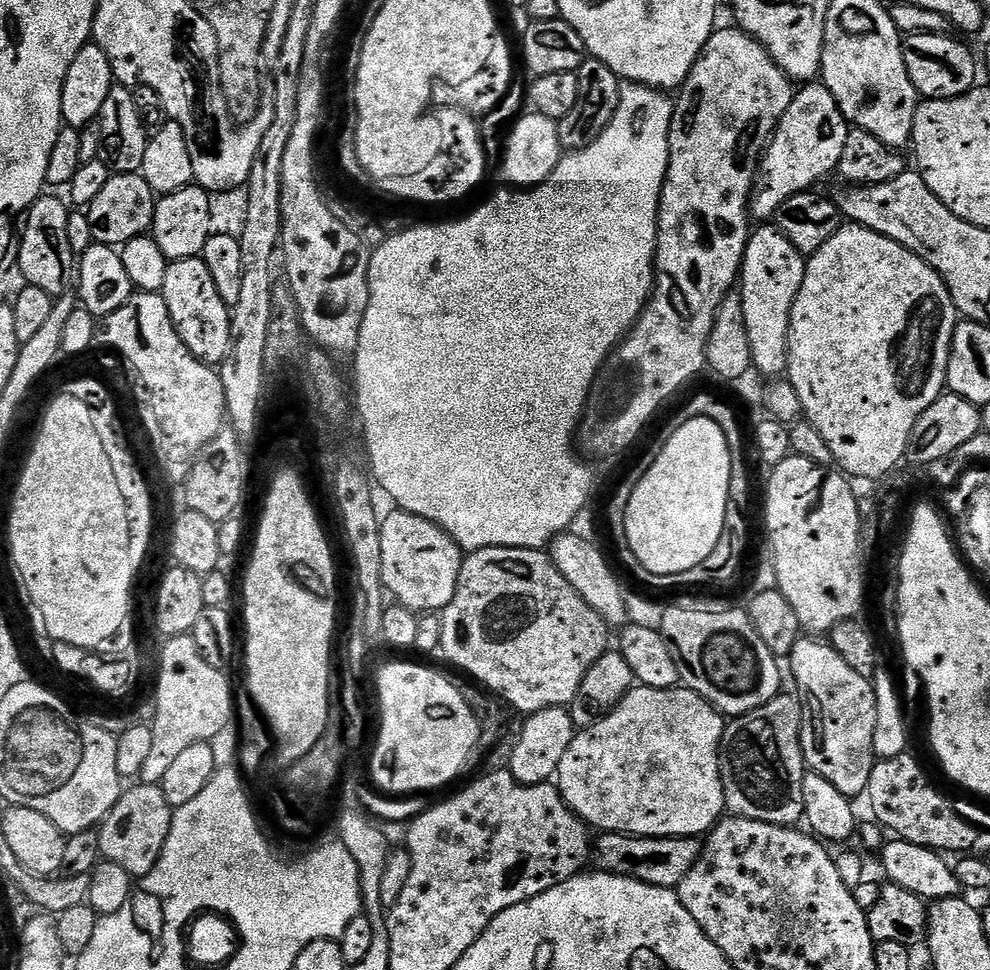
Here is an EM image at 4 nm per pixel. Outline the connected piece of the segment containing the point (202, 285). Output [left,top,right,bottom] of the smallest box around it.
[162,256,232,365]

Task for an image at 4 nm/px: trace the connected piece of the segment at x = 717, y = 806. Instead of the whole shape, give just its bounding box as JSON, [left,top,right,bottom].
[554,686,726,837]

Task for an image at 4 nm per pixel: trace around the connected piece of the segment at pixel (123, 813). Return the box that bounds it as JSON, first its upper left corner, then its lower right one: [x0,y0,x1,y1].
[99,783,174,878]

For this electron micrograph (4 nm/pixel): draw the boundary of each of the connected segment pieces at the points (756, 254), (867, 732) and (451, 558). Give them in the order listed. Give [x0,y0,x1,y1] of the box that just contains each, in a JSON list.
[[738,226,805,378],[786,638,878,798],[380,510,465,614]]

